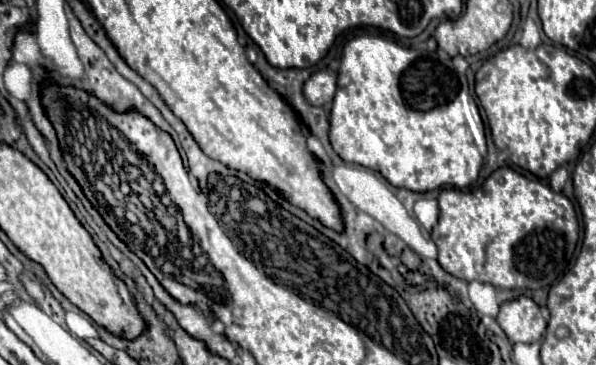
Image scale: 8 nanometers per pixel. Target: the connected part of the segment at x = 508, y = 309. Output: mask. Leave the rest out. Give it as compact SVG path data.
M523 295L513 301L505 301L501 305L497 321L511 343L535 343L543 337L547 327L539 305Z

